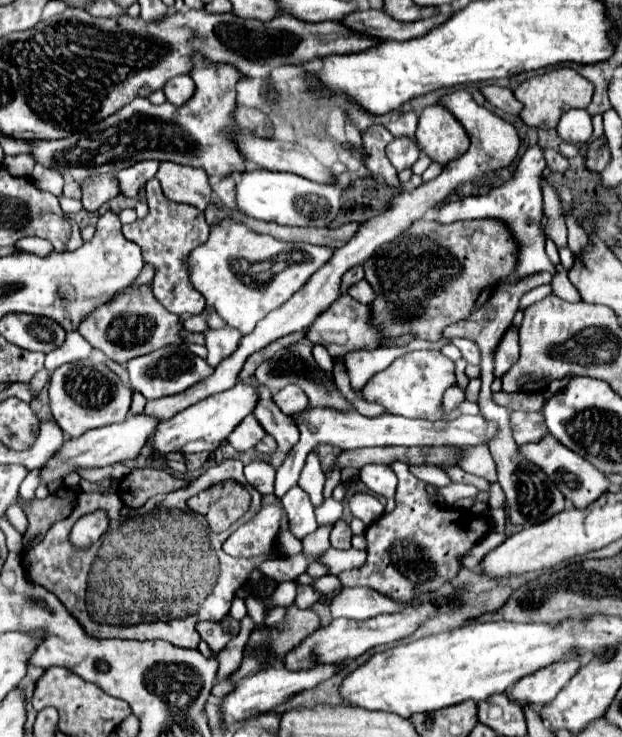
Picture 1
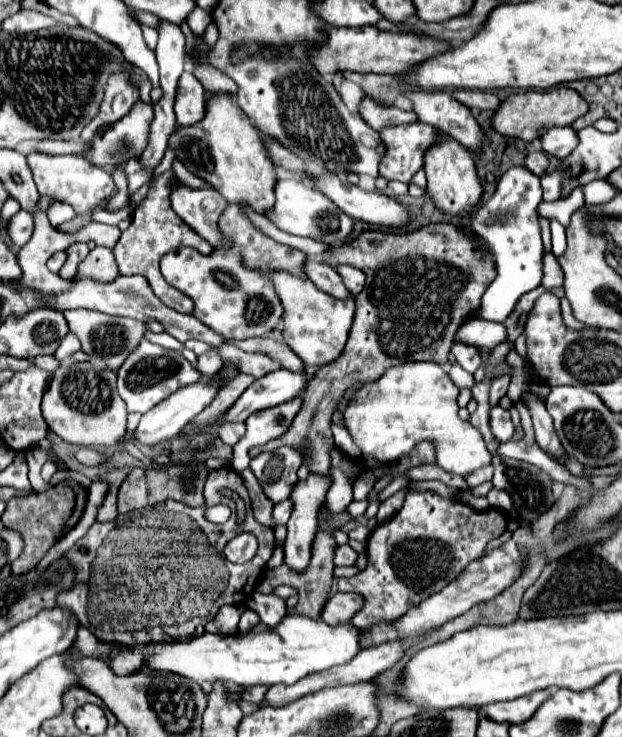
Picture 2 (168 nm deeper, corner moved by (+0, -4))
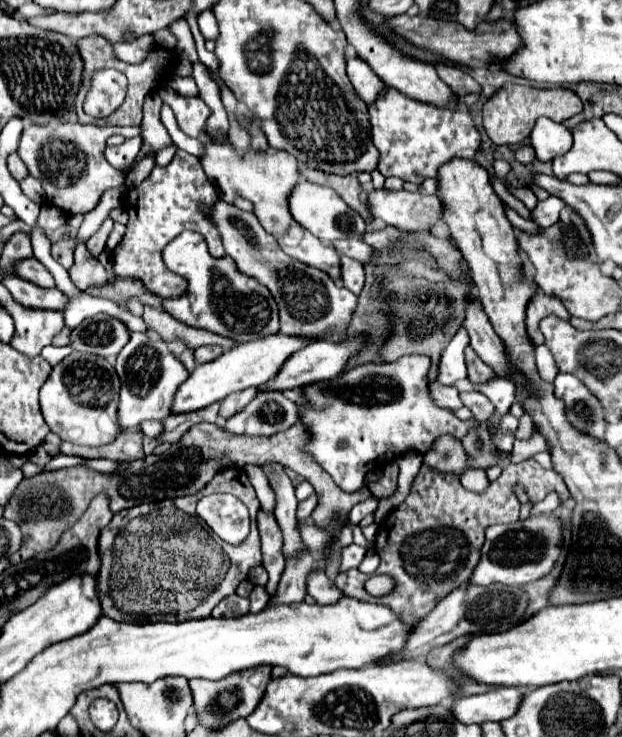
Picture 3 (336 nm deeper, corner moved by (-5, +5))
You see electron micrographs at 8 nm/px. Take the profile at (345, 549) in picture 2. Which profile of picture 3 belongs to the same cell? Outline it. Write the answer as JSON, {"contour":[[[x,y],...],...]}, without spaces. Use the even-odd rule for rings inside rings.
{"contour":[[[348,545],[342,549],[342,563],[340,563],[340,569],[338,573],[344,573],[344,571],[350,571],[350,569],[356,569],[364,555],[366,555],[366,547],[360,547],[360,545]]]}

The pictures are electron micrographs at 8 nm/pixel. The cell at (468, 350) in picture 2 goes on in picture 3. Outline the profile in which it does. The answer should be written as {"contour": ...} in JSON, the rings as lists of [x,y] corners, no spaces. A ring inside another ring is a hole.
{"contour":[[[470,345],[466,347],[464,355],[466,355],[466,367],[468,367],[468,381],[472,385],[482,385],[496,379],[494,369],[490,369],[480,357],[476,357],[476,351]]]}

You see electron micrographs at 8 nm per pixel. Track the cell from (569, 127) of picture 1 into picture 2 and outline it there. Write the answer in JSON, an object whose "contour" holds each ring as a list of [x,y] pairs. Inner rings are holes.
{"contour":[[[559,126],[559,128],[547,130],[541,136],[541,144],[547,154],[551,154],[555,158],[567,158],[577,148],[579,138],[571,126],[563,126],[563,128]]]}

